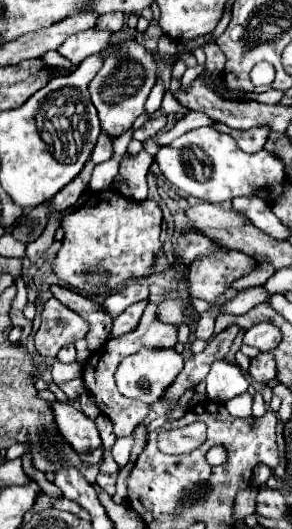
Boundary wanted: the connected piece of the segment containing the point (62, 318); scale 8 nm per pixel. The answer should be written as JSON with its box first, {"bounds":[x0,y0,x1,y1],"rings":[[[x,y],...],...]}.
{"bounds":[34,297,88,357],"rings":[[[52,297],[44,303],[42,323],[34,337],[34,345],[40,355],[56,357],[62,345],[74,339],[82,339],[86,333],[88,323]]]}

